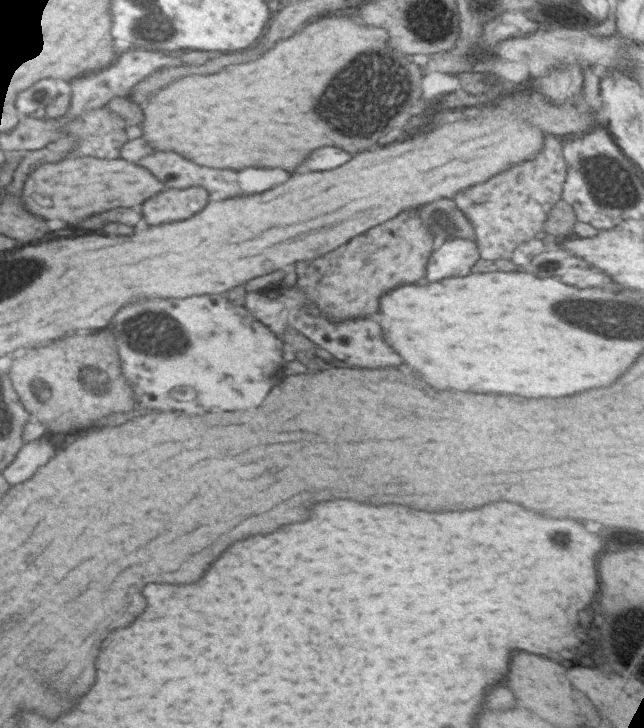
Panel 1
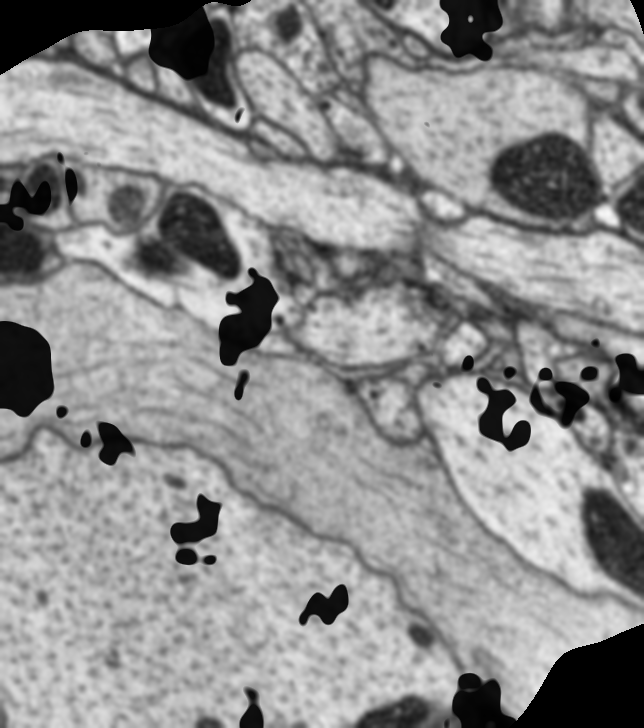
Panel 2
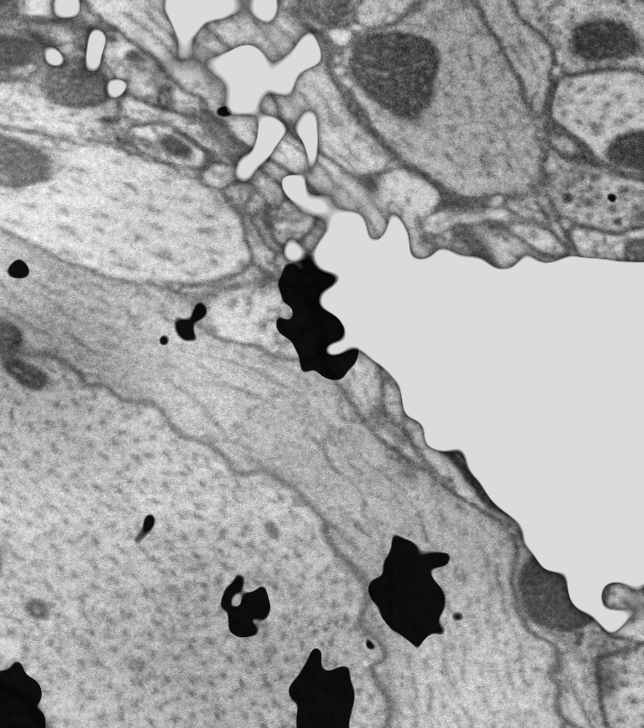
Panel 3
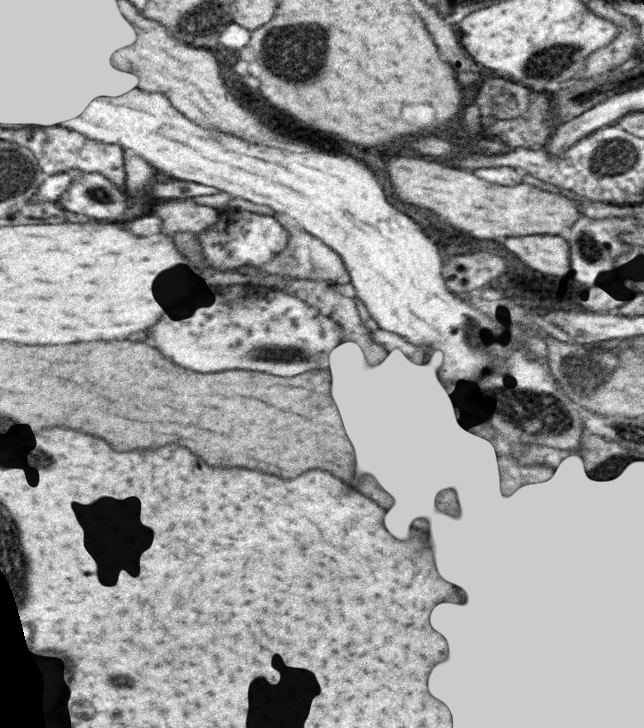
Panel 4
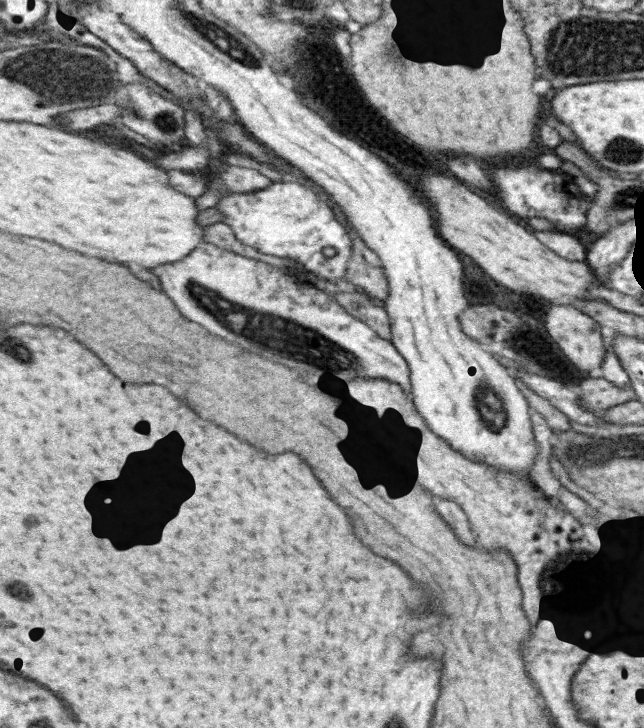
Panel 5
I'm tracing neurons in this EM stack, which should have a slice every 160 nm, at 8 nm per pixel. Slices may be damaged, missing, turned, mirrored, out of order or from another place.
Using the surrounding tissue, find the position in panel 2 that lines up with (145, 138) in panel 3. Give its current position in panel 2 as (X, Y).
(600, 432)

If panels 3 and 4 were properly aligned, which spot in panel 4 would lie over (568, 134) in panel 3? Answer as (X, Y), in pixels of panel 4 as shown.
(482, 68)

